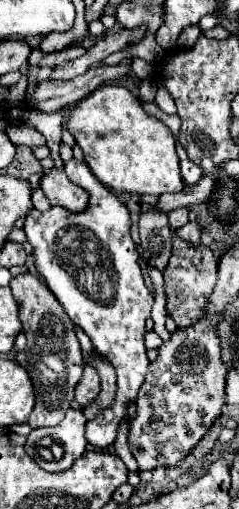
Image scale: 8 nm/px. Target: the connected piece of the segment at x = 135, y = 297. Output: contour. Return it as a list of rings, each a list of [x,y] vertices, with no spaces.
[[[71,159],[69,163],[64,164],[64,170],[73,183],[84,188],[89,194],[87,209],[81,213],[65,211],[59,206],[51,206],[43,213],[37,209],[31,209],[27,213],[23,231],[27,235],[27,241],[33,247],[35,267],[37,267],[39,275],[45,279],[47,287],[59,299],[59,303],[63,305],[69,319],[87,333],[87,337],[91,339],[97,353],[103,355],[117,371],[117,393],[115,393],[113,403],[107,409],[101,409],[95,415],[95,419],[87,421],[87,425],[85,425],[87,443],[91,443],[97,449],[105,449],[115,443],[119,423],[125,419],[129,405],[135,401],[137,391],[143,385],[143,379],[149,369],[147,347],[143,343],[143,335],[145,335],[145,319],[149,317],[151,307],[153,307],[153,297],[143,283],[143,273],[141,273],[141,267],[137,261],[139,253],[137,253],[137,247],[129,235],[131,221],[129,221],[127,207],[117,199],[117,195],[111,189],[107,189],[103,183],[99,183],[95,179],[95,175],[89,171],[89,167],[85,163]]]

